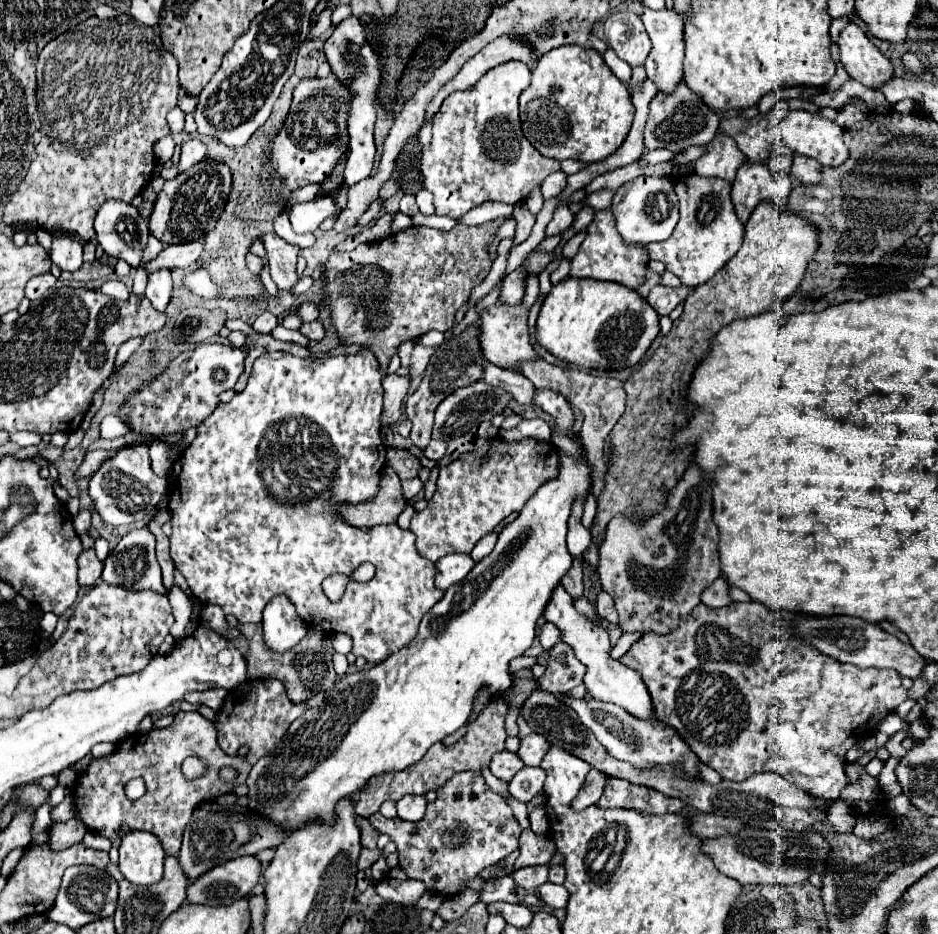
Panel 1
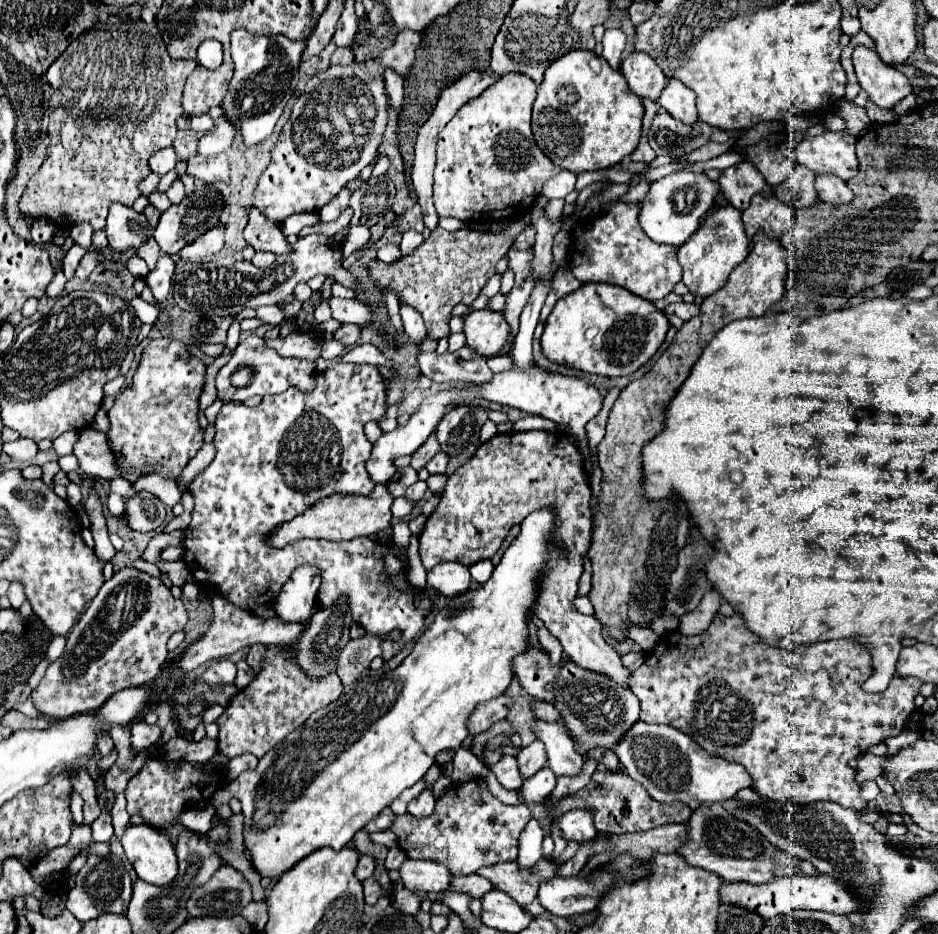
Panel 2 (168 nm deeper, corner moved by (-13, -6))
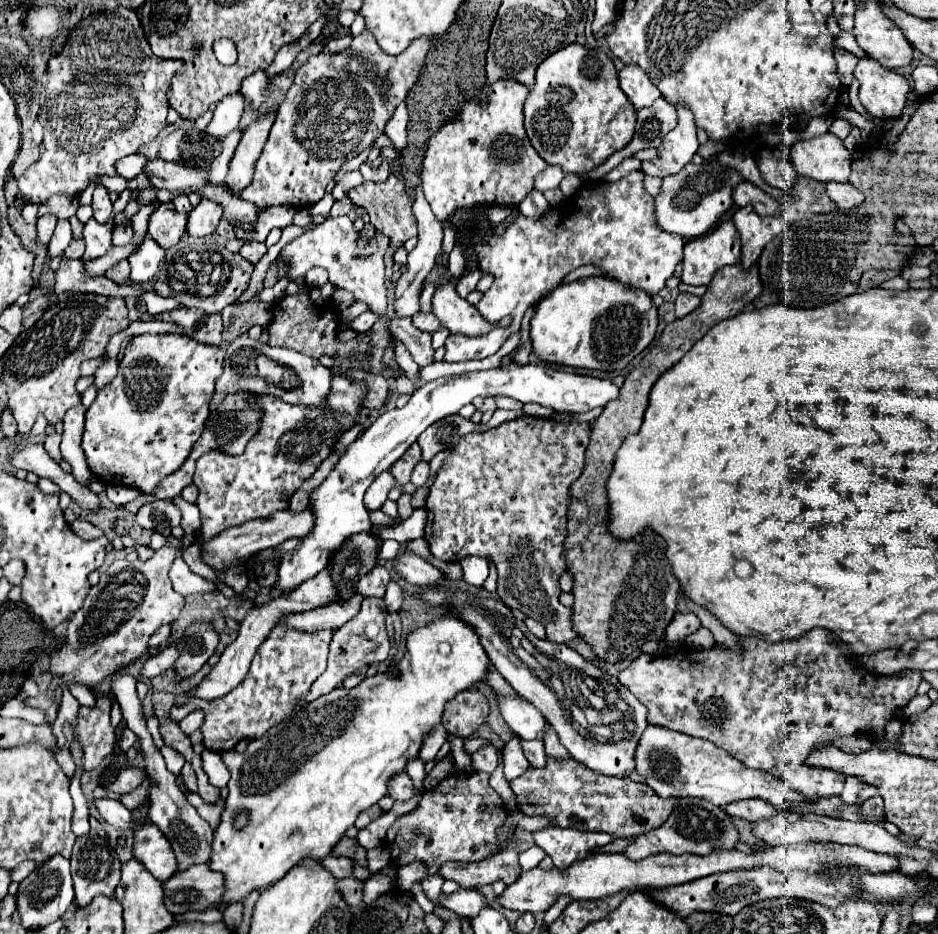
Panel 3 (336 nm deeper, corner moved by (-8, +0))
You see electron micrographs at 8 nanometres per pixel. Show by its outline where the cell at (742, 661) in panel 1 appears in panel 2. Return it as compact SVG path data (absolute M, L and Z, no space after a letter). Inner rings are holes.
M715 614L713 622L709 624L709 628L701 634L695 636L685 636L679 630L661 636L657 646L647 654L643 666L639 666L635 672L631 672L631 690L633 694L639 698L641 702L641 720L647 724L669 724L685 734L689 734L703 750L707 750L713 756L719 756L727 762L735 762L741 764L747 774L751 776L753 784L751 790L757 792L759 796L765 796L769 800L793 800L795 804L807 804L807 802L817 802L817 800L829 800L829 802L837 802L841 806L847 808L855 808L861 810L867 806L865 800L861 800L859 796L859 784L855 782L855 770L849 764L849 760L865 754L871 746L883 742L885 738L891 736L899 736L907 724L907 720L913 716L915 712L915 704L913 698L919 694L919 680L911 678L911 676L893 676L889 688L881 694L867 694L861 690L861 682L865 682L871 674L871 654L857 644L855 640L827 640L827 642L817 642L817 644L807 644L807 646L797 646L795 650L785 650L781 646L769 646L765 644L757 634L753 634L743 616L735 614L735 616L723 616L723 614Z

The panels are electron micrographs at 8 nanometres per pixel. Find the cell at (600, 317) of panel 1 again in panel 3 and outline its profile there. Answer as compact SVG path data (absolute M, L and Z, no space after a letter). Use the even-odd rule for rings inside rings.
M590 276L560 284L536 304L530 338L542 362L612 372L624 370L654 340L656 328L658 312L646 292L636 292L614 278Z

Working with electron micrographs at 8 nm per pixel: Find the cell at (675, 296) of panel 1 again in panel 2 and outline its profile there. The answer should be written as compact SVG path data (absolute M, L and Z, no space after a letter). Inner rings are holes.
M675 302L675 304L669 304L665 310L663 310L667 316L671 316L671 314L675 314L675 316L679 316L681 320L689 320L689 318L693 318L695 314L699 314L699 306L697 304L687 304L687 302Z

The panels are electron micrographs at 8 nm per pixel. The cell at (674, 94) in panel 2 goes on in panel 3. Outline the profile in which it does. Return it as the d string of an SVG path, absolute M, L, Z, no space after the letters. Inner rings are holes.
M676 104L676 110L680 118L678 126L662 140L656 150L656 158L642 162L642 172L648 176L666 178L678 174L698 150L696 124L692 120L692 112L684 104Z

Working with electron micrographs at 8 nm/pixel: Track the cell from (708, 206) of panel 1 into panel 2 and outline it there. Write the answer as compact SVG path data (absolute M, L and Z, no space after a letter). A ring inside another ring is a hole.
M713 206L697 232L677 248L677 258L683 268L683 282L693 296L707 298L727 284L729 274L749 254L749 238L741 220L741 212L733 206Z

